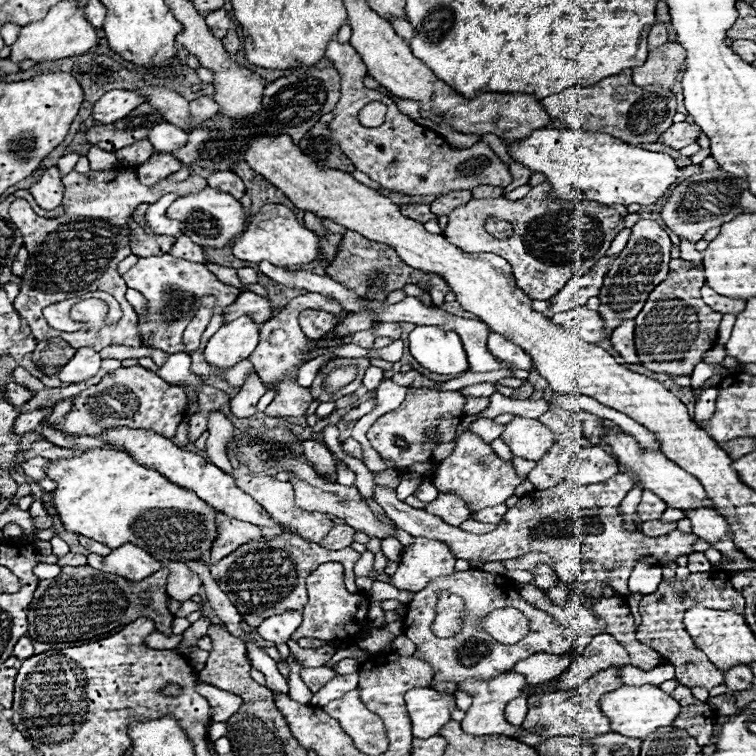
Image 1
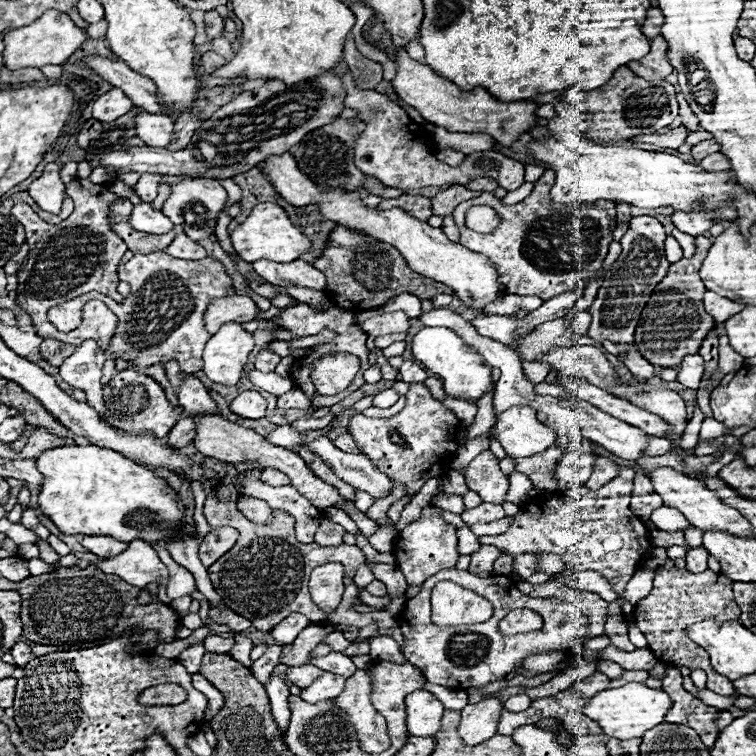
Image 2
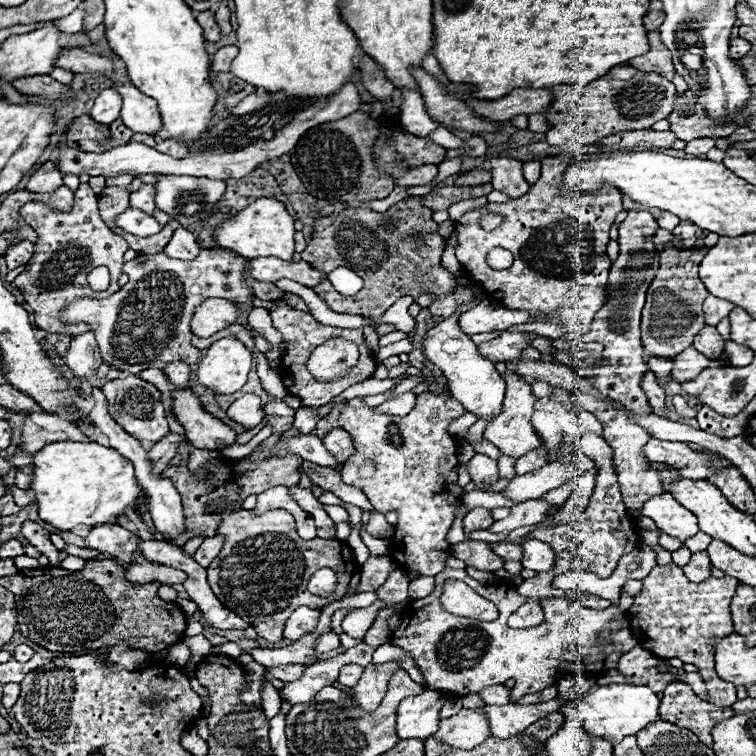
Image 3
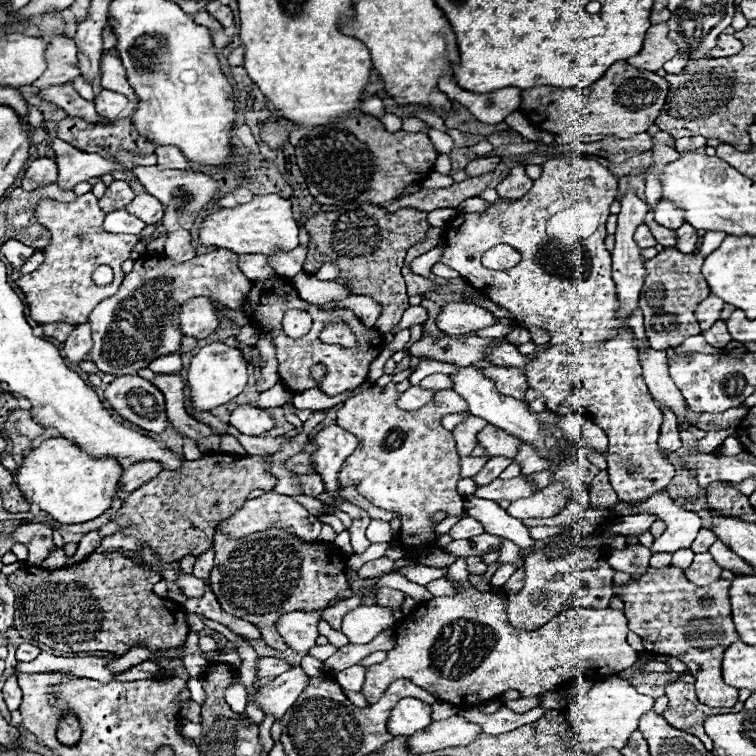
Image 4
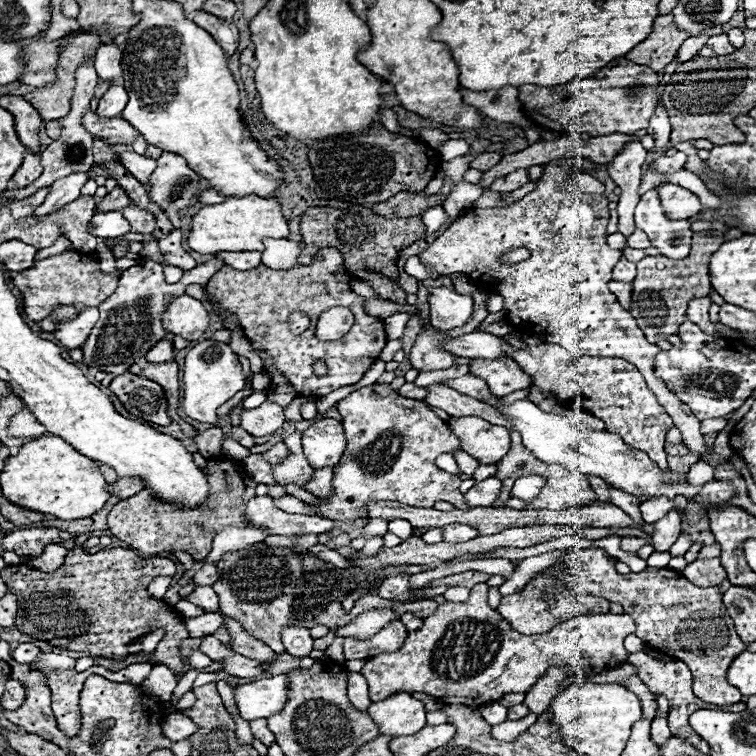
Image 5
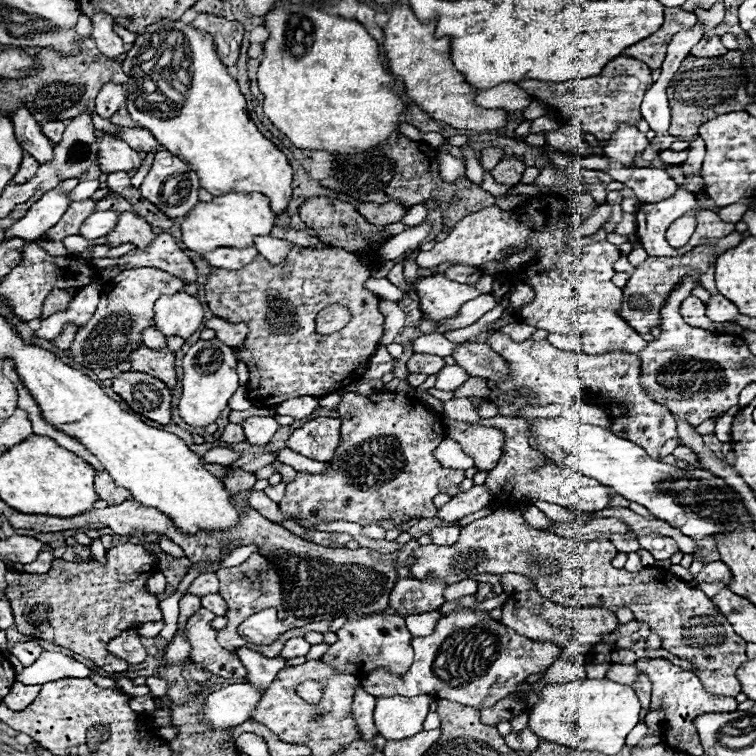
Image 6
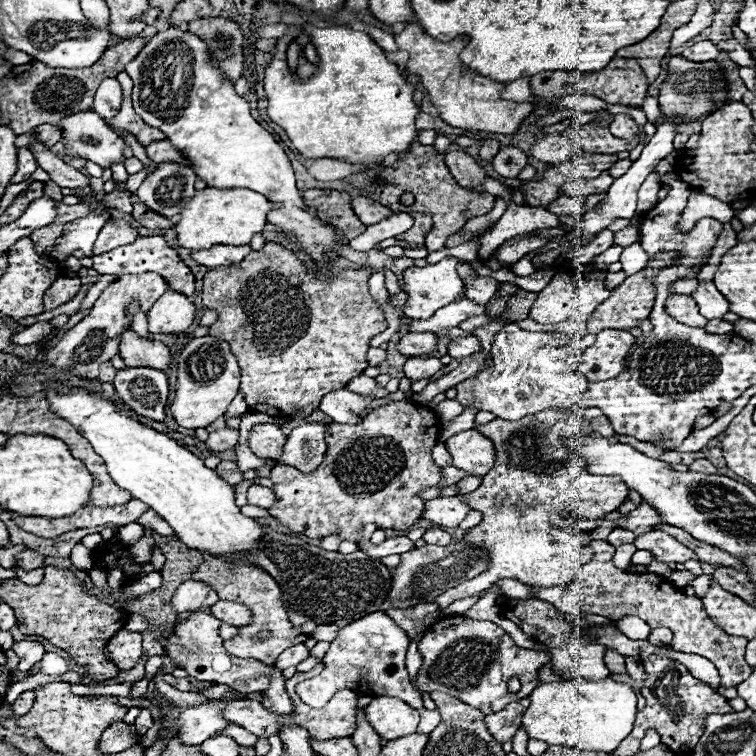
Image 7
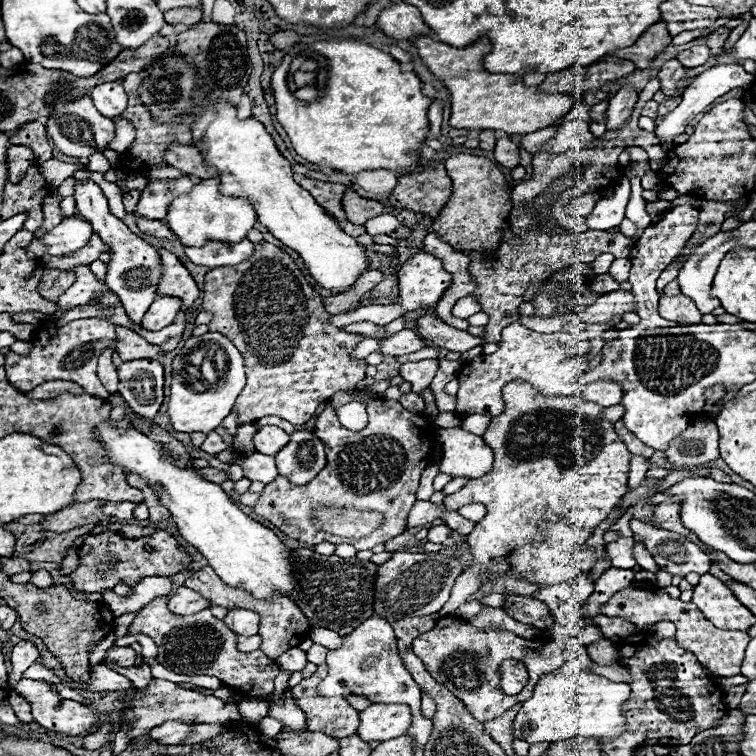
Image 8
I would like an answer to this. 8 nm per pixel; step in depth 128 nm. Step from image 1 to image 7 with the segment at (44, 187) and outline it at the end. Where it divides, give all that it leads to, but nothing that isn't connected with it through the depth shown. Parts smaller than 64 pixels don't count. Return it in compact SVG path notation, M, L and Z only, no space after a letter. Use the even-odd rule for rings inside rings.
M26 146L18 148L18 170L16 170L16 174L12 176L12 184L26 182L36 168L38 168L38 162L36 162L34 154L32 154Z

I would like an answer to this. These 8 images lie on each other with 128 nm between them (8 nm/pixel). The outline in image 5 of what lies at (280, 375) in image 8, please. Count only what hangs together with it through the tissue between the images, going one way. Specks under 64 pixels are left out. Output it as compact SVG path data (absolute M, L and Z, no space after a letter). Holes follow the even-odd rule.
M322 248L312 258L308 266L296 264L290 270L270 270L260 264L250 272L238 272L228 266L222 266L206 284L206 292L212 298L214 314L224 320L224 314L238 318L246 338L256 350L264 350L272 356L276 370L286 378L286 382L300 392L298 396L326 396L328 392L356 384L364 372L378 360L380 350L386 344L384 320L368 316L364 312L364 298L350 290L350 282L340 282L336 274L342 272L352 280L352 274L344 266L342 252L334 248ZM346 306L354 314L354 326L344 338L338 340L318 340L314 336L318 316L332 308ZM292 312L302 312L310 318L310 326L302 334L292 334L288 316ZM322 360L328 368L326 376L314 374L314 364Z

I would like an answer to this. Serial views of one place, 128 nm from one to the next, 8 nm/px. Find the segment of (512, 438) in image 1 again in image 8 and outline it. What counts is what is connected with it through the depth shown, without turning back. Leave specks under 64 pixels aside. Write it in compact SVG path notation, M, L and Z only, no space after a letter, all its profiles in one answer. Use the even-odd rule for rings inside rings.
M434 308L424 310L420 314L420 318L416 320L416 326L418 326L418 332L422 338L426 338L426 340L434 342L436 346L446 348L450 352L468 352L470 348L484 344L480 336L472 336L466 330L458 330L458 328L442 322ZM446 428L440 432L440 442L440 472L450 474L452 478L480 478L490 472L494 456L480 436Z

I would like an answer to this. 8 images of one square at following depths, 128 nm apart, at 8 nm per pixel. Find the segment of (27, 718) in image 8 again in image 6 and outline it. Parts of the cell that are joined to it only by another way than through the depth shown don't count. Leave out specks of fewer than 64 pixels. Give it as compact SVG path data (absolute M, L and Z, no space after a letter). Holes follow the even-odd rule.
M14 682L10 688L10 694L4 698L10 710L24 710L40 692L40 686L24 686L20 682Z

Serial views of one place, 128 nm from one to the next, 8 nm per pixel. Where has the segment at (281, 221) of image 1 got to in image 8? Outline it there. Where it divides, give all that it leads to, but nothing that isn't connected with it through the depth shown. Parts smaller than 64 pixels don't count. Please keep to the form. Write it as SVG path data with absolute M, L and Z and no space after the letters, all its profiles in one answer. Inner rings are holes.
M218 178L202 180L192 188L190 194L182 194L174 198L166 212L166 224L178 236L184 246L204 246L208 240L220 242L240 242L246 238L248 230L252 230L256 222L254 206L244 198L232 198L220 194Z

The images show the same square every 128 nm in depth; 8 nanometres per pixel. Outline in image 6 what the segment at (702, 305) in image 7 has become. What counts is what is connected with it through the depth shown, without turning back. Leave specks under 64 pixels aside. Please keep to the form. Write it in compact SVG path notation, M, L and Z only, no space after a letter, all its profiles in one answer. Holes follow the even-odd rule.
M714 294L710 296L710 300L706 302L706 316L712 320L712 322L730 322L732 318L736 318L740 312L738 308L722 298L722 294Z

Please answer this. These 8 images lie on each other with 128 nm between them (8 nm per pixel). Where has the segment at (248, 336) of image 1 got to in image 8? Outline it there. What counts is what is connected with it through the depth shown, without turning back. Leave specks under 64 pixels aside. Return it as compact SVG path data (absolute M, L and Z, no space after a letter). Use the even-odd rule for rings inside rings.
M208 332L202 336L190 336L180 350L180 354L172 362L172 386L170 386L170 402L168 402L168 416L178 432L212 432L216 430L222 420L230 414L234 400L242 392L246 382L244 374L244 360L234 344L216 332ZM188 368L198 368L198 376L190 374Z

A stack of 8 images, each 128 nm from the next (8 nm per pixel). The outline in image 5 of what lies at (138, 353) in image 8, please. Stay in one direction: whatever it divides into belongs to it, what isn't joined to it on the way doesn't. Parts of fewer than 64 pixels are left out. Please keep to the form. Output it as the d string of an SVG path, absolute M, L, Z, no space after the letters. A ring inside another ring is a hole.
M174 360L170 362L146 362L144 364L144 370L142 370L142 376L144 378L150 378L154 382L158 382L164 390L166 390L166 396L168 396L168 414L172 416L174 422L178 422L182 426L182 432L186 436L194 436L196 430L186 424L184 420L180 420L180 416L176 414L176 406L178 406L178 398L180 398L180 384L178 384L178 364Z

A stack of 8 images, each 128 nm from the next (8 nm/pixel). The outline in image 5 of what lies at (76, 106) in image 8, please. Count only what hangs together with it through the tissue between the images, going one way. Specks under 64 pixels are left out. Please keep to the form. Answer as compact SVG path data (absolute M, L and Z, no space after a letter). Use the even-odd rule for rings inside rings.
M130 150L118 152L118 162L120 162L134 178L138 178L142 184L148 182L150 174L152 174L154 168L156 168L156 160L152 160L152 158L148 158L148 156L142 156L142 154L136 154L136 152L130 152Z

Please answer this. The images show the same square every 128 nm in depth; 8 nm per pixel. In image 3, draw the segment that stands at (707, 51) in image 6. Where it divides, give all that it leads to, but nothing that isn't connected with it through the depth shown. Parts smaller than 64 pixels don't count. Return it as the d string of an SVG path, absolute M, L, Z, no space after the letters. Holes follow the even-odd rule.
M730 38L730 58L738 60L738 58L744 58L746 52L750 50L750 44L742 38Z

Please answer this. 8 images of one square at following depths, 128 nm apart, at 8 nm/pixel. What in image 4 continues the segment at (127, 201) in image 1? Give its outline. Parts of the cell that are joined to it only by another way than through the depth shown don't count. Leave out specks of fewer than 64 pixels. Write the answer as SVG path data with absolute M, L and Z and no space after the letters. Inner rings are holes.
M92 192L78 196L70 204L44 200L38 204L36 216L40 224L52 234L52 242L48 248L44 248L44 256L54 258L46 258L38 270L20 276L16 284L26 294L30 316L36 322L68 322L72 326L78 326L88 320L90 310L94 310L98 302L118 292L124 280L122 262L130 258L130 250L138 242L138 238L126 234L106 234L102 230L102 218L106 214L100 210L98 200ZM102 264L108 264L114 270L114 280L108 286L96 286L92 282L92 272Z

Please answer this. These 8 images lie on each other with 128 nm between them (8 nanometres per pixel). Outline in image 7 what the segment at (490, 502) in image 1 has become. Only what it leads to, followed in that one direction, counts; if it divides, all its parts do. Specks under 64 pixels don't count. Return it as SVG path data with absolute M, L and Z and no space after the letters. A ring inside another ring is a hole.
M438 442L438 444L434 446L432 458L434 458L434 462L436 462L440 468L450 466L450 454L448 454L448 450L446 450L446 446L444 446L442 442Z

